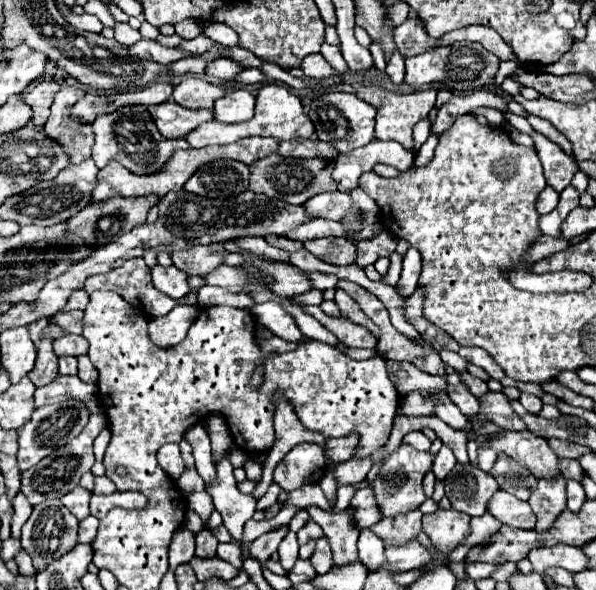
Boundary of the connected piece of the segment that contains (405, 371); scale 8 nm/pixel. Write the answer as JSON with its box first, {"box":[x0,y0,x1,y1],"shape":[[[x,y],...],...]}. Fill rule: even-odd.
{"box":[385,360,447,396],"shape":[[[385,360],[387,362],[387,372],[389,372],[389,378],[391,382],[395,384],[397,392],[401,396],[413,392],[413,390],[419,390],[419,392],[443,392],[447,394],[447,384],[445,384],[445,378],[441,376],[431,376],[431,374],[425,374],[417,368],[413,368],[413,364],[409,362],[393,362],[393,360]]]}

